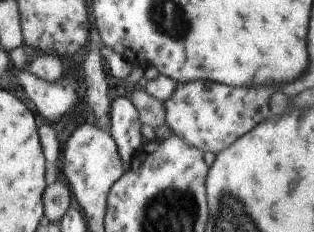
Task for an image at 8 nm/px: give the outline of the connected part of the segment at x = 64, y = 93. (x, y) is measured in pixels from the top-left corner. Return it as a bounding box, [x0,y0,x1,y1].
[17,71,78,121]

